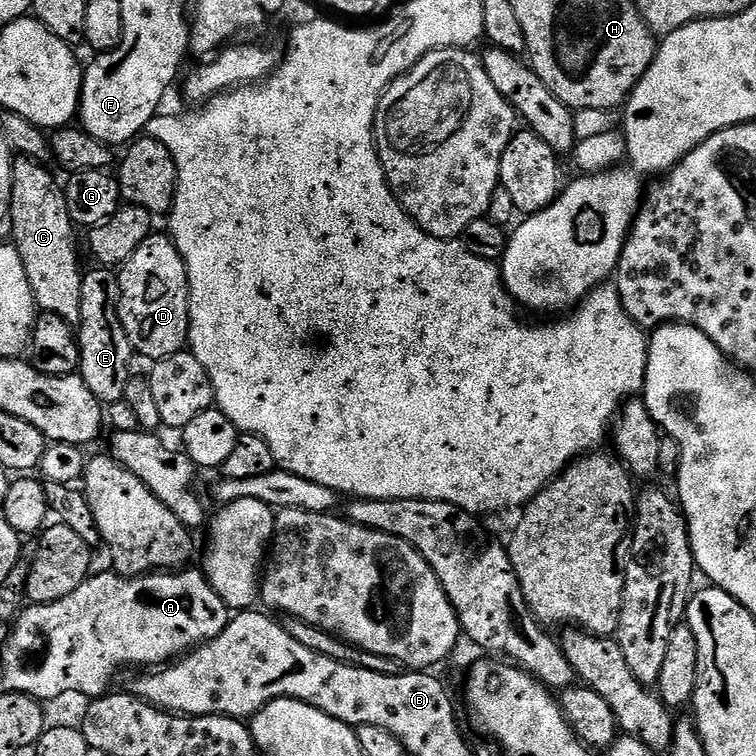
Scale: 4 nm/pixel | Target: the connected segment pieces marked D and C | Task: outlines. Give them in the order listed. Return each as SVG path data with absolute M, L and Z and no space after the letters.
M153 234L148 236L146 238L146 242L142 246L138 246L138 250L134 250L134 254L130 254L128 261L122 265L119 265L118 268L118 275L120 277L120 302L117 304L116 309L120 315L120 321L126 330L126 334L130 338L133 349L135 349L139 355L141 352L142 355L149 356L149 361L152 362L166 358L175 352L185 351L188 343L188 311L190 310L190 290L188 289L188 271L186 270L186 262L182 258L182 254L176 248L175 244L173 244L171 235L163 235L164 236Z
M16 156L12 162L12 189L8 203L7 223L12 224L11 243L15 245L23 269L26 270L27 281L36 307L40 312L58 314L66 323L73 326L80 323L80 307L82 306L82 282L84 272L80 268L80 252L76 249L77 225L73 224L70 214L66 210L66 198L61 181L52 177L52 172L41 161L31 160L25 156Z

